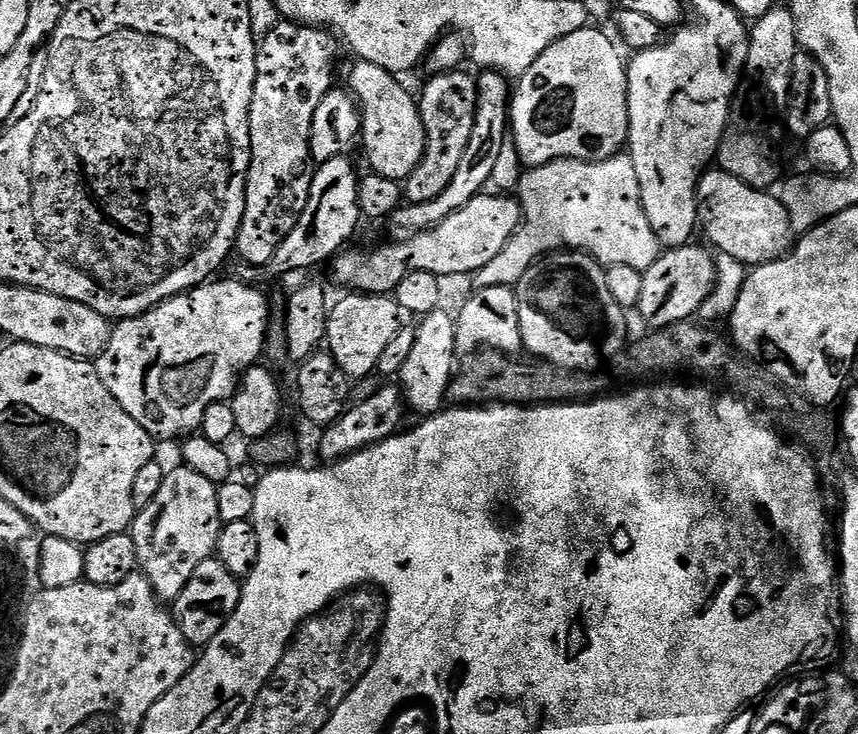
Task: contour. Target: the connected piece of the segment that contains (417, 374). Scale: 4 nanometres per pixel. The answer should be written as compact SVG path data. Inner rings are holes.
M434 311L415 325L414 347L406 357L406 362L402 362L398 377L398 387L404 393L407 407L411 411L413 408L416 412L424 412L420 414L435 414L445 407L448 387L452 385L454 369L457 367L456 321L453 313L444 311Z

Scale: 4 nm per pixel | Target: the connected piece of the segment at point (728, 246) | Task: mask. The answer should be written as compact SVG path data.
M705 171L700 178L700 186L696 189L702 232L708 235L707 243L713 249L720 248L716 250L745 266L774 262L785 256L794 243L794 233L783 199L776 197L775 200L768 196L772 194L751 188L729 172L712 171Z

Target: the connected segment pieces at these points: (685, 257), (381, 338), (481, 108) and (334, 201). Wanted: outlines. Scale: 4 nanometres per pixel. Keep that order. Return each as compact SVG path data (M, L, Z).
M696 242L689 243L683 248L669 248L656 259L654 266L645 270L638 313L640 312L641 318L649 324L649 329L659 330L683 320L692 320L695 312L699 308L701 311L707 305L708 299L712 297L712 291L716 288L716 262L713 253L707 247L704 248L699 248Z
M344 294L340 301L331 305L328 313L328 335L326 337L326 351L338 362L342 374L346 374L349 381L355 382L373 375L378 366L378 358L382 358L386 346L390 346L390 341L394 334L398 334L402 327L402 313L399 302L391 295L373 296L371 294Z
M484 70L476 76L478 90L478 106L474 114L474 130L470 134L470 142L462 153L462 162L458 162L458 174L446 186L446 190L433 200L421 204L405 203L390 218L392 224L393 241L399 242L415 238L419 232L426 232L436 227L450 214L462 210L462 206L469 204L474 197L481 195L491 185L494 165L500 155L502 146L510 140L510 105L513 89L510 87L509 77L495 70Z
M347 155L339 156L330 162L319 165L313 171L310 198L306 202L306 210L300 216L298 226L294 226L294 230L290 230L290 234L286 234L286 238L282 242L282 246L278 246L274 258L270 258L270 262L263 265L262 272L265 272L266 275L284 276L287 272L304 272L307 268L316 268L319 264L326 263L328 259L329 263L333 257L345 251L346 245L344 243L355 234L356 227L362 224L360 207L358 206L360 176L348 159Z

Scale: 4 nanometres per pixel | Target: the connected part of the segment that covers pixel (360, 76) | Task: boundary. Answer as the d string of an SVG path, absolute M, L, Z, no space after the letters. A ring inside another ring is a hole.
M356 60L348 72L347 91L358 101L362 113L362 144L368 155L368 164L377 176L385 176L391 180L407 181L408 175L422 162L426 146L426 130L422 126L422 114L417 97L412 96L399 84L397 77L391 72L382 70L382 66L374 66L365 60Z

